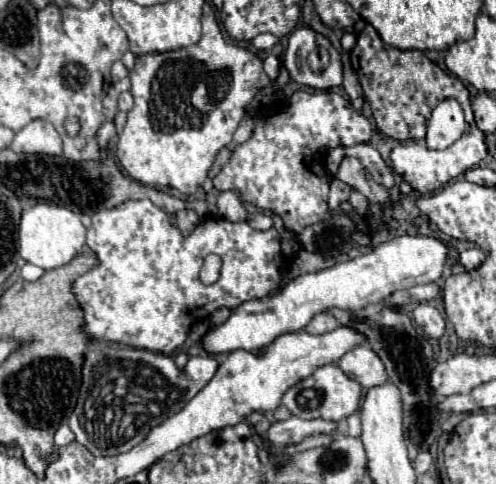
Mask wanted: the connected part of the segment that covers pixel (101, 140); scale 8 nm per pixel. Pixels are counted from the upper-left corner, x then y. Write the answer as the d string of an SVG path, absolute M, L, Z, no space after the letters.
M104 123L104 125L100 127L98 135L96 135L96 139L98 139L98 145L100 145L100 149L102 149L102 151L108 151L112 135L116 135L116 131L114 131L114 123Z

